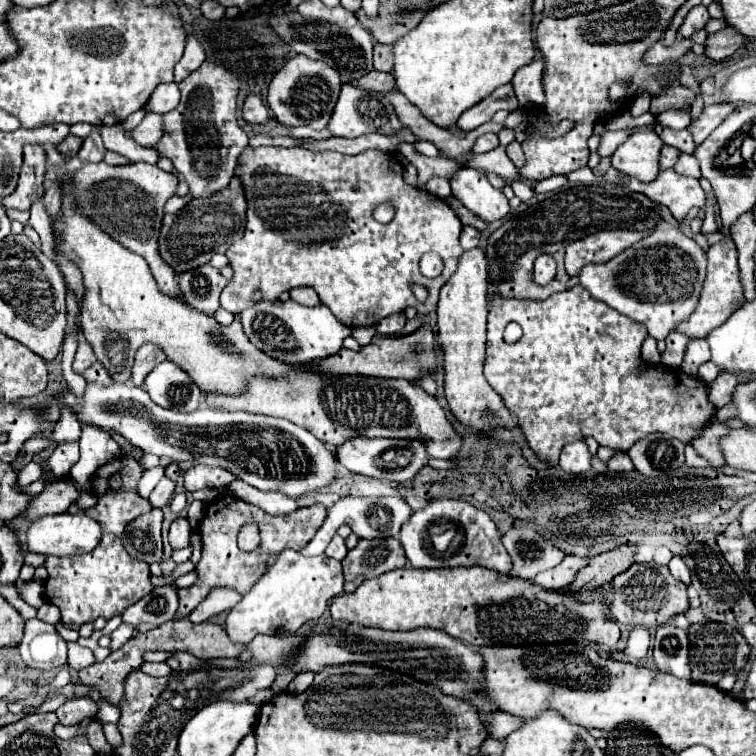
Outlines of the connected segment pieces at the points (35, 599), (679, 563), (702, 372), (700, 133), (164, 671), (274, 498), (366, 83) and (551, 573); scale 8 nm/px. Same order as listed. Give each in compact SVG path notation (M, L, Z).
M30 579L30 581L26 581L24 587L20 589L20 597L22 597L28 605L32 605L34 609L40 609L40 607L46 603L46 599L44 599L44 583L42 583L40 579Z
M676 555L676 557L672 557L672 561L670 561L670 571L672 571L672 575L678 579L678 581L682 581L682 583L686 583L686 585L690 585L690 569L686 567L686 563Z
M708 361L708 363L700 365L700 369L698 369L698 377L700 377L704 383L712 383L712 381L718 377L720 371L722 371L722 369L720 369L718 365L714 365L712 361Z
M706 103L702 109L702 115L688 125L688 131L694 137L694 143L700 145L734 109L736 105L732 103L710 103L710 105Z
M142 663L140 671L152 675L152 677L164 677L164 675L170 675L170 667L166 663Z
M236 479L230 483L230 493L260 507L262 511L270 513L270 515L288 515L292 511L298 509L298 503L290 497L286 497L280 491L260 491L248 483L244 483L242 479Z
M370 71L362 79L358 79L356 85L364 87L364 89L370 89L370 91L382 91L382 93L396 89L394 77L390 73L378 73L378 71Z
M568 555L568 557L566 557L560 565L556 565L554 569L548 569L548 571L536 575L536 579L534 579L532 583L538 583L538 585L542 585L542 587L546 587L546 589L564 589L564 587L568 587L568 585L574 581L576 573L578 573L582 567L586 567L588 561L590 561L588 557Z

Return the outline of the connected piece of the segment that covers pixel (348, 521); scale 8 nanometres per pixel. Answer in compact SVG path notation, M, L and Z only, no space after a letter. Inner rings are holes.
M342 497L338 499L330 509L324 525L318 529L316 537L300 549L302 555L320 555L328 547L330 539L336 535L340 525L352 527L352 531L360 539L384 539L384 537L396 537L402 523L412 515L410 505L402 497Z

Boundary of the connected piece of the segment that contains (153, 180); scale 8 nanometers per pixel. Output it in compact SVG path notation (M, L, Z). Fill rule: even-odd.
M98 163L96 169L90 169L90 173L76 173L74 179L76 179L76 197L80 199L80 207L84 207L84 215L92 217L92 223L96 223L102 231L108 231L108 235L112 235L118 243L128 247L128 251L142 255L148 261L150 271L162 293L166 293L172 299L184 301L174 275L176 271L172 271L172 267L168 267L168 263L160 259L158 251L158 235L164 217L164 203L170 197L174 197L178 187L178 177L150 163L132 163L124 167Z

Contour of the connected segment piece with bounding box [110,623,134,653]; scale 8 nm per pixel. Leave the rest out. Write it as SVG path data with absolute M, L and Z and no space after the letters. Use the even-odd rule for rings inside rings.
M122 623L112 635L110 635L110 639L112 639L112 643L110 643L110 651L114 653L114 651L118 651L128 639L132 639L134 637L134 627L128 627L126 623Z

